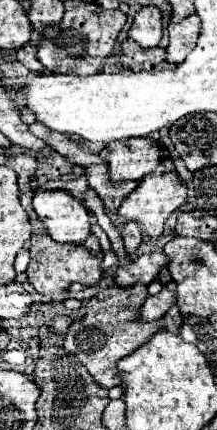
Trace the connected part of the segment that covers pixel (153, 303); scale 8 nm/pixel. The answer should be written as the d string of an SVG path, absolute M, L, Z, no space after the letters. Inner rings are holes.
M167 287L159 295L149 295L141 307L141 321L147 323L163 319L163 315L171 309L173 303L175 303L175 293L169 291Z

